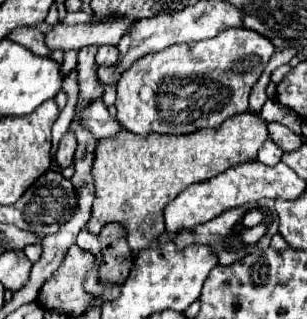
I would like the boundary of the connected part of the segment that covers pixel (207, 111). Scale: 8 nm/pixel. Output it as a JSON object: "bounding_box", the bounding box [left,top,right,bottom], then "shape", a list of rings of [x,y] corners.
{"bounding_box":[115,28,275,136],"shape":[[[229,28],[205,42],[175,44],[157,54],[147,54],[135,60],[133,66],[127,68],[117,82],[117,100],[115,100],[117,120],[121,122],[123,128],[141,136],[149,132],[189,134],[201,128],[217,128],[229,116],[247,110],[249,92],[263,74],[273,54],[275,54],[273,42],[247,28]]]}

